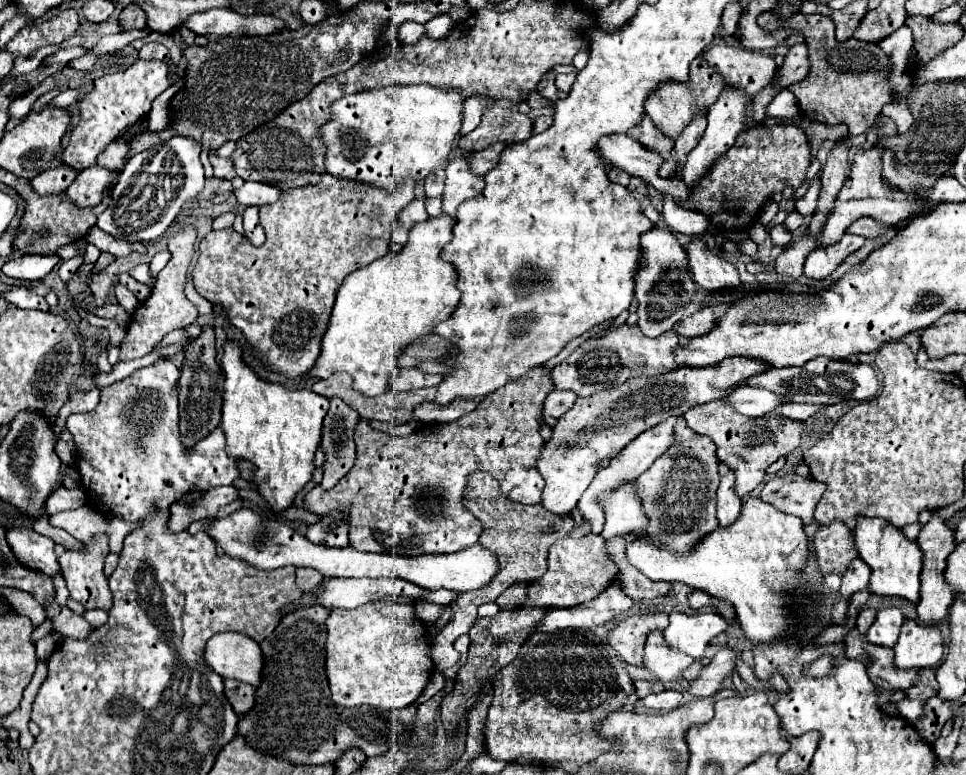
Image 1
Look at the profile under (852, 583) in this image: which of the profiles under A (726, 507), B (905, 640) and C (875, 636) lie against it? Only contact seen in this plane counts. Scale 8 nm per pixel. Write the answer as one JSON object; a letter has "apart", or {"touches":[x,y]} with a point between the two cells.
{"A":"apart","B":"apart","C":"apart"}

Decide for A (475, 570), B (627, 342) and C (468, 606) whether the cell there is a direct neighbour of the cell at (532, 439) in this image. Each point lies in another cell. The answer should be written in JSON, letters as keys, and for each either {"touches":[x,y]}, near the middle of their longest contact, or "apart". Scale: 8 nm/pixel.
{"A":{"touches":[409,555]},"B":{"touches":[552,379]},"C":{"touches":[501,492]}}

